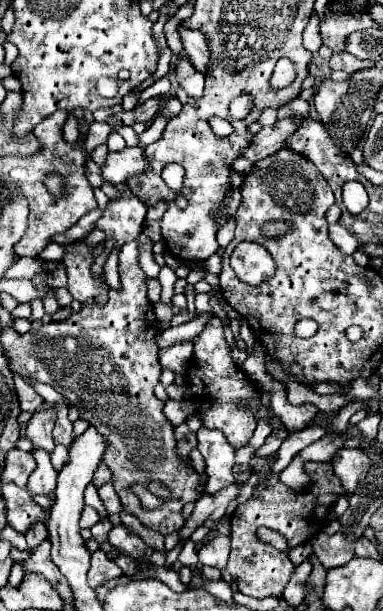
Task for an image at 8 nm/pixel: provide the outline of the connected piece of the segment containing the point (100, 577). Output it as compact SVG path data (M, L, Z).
M96 550L92 554L92 568L88 572L88 584L90 588L98 588L102 584L106 584L110 578L120 578L122 570L108 560L104 550Z

